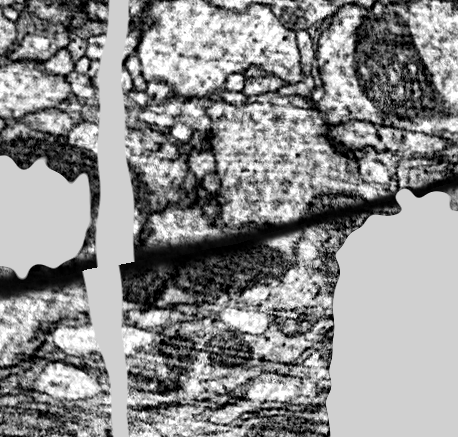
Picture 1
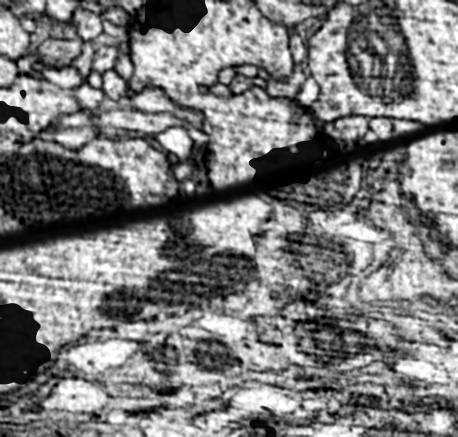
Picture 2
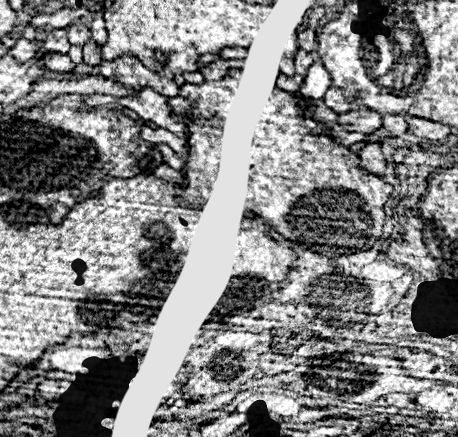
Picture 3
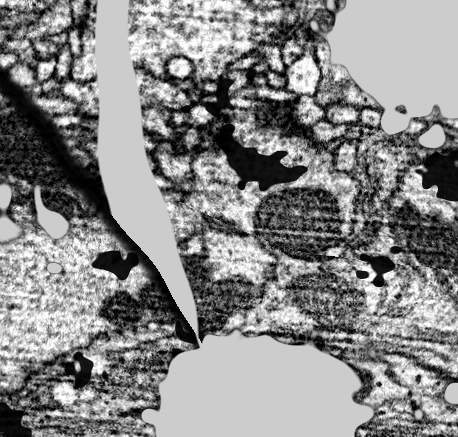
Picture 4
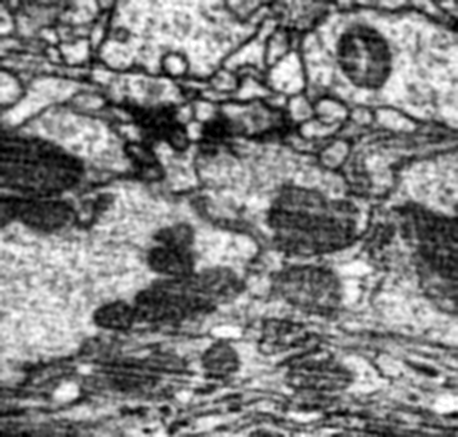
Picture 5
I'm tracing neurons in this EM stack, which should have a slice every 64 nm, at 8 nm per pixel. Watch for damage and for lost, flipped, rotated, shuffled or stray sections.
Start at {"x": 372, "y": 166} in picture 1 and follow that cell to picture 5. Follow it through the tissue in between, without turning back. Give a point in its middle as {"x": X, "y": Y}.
{"x": 335, "y": 157}

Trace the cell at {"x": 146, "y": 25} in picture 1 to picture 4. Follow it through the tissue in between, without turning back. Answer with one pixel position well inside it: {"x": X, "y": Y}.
{"x": 153, "y": 24}

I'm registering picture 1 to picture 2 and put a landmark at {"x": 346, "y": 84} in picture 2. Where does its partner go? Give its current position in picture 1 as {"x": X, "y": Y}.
{"x": 354, "y": 87}

